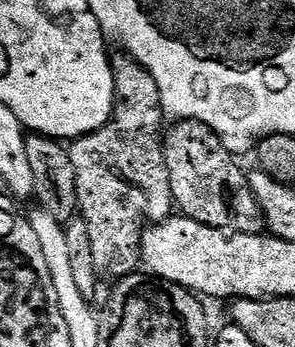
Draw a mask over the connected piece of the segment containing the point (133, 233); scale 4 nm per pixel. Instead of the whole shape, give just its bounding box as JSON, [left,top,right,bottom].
[67,52,175,280]

